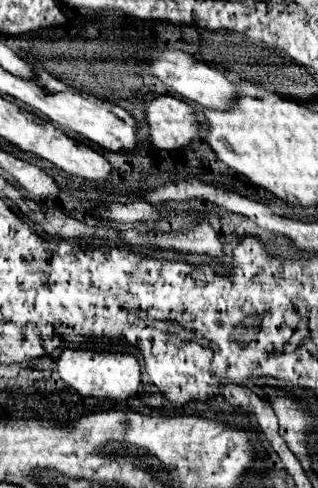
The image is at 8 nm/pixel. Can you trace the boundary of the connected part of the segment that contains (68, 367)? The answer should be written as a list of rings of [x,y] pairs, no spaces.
[[[65,348],[57,358],[59,376],[65,384],[79,392],[81,396],[97,396],[97,398],[115,398],[125,400],[137,396],[141,388],[141,366],[139,360],[129,352],[97,352],[83,348]]]

